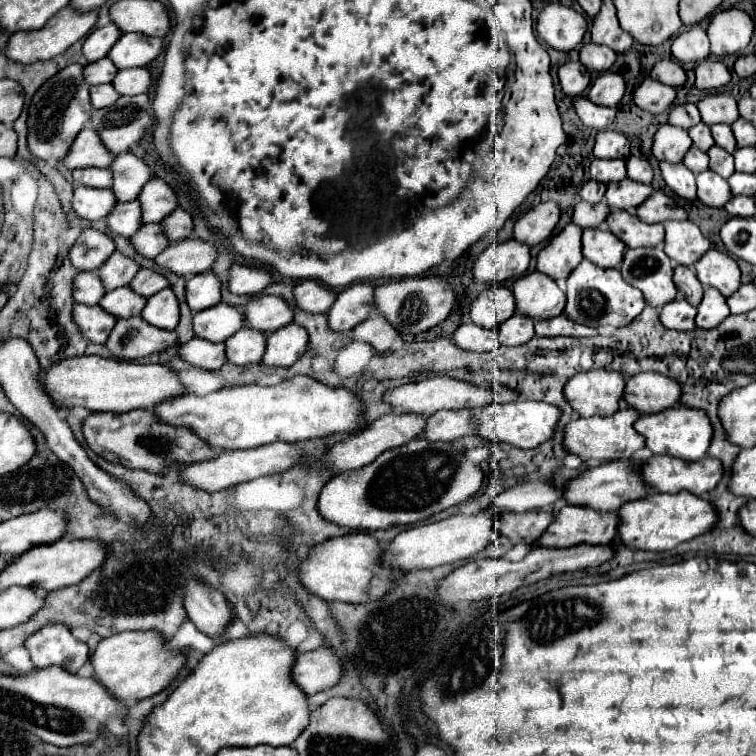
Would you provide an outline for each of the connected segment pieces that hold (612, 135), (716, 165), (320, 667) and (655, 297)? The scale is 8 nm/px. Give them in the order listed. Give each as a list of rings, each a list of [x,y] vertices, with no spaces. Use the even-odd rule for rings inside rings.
[[[599,130],[595,142],[595,158],[627,158],[629,140],[615,130]]]
[[[711,146],[709,148],[709,168],[713,172],[717,172],[721,178],[729,178],[733,172],[735,172],[735,166],[733,166],[733,156],[729,152],[725,152],[723,148],[719,146]]]
[[[333,648],[299,654],[293,664],[293,680],[307,696],[333,688],[341,678],[343,664]]]
[[[625,250],[621,262],[623,280],[639,288],[649,306],[665,306],[677,298],[677,288],[671,280],[673,266],[663,250]]]

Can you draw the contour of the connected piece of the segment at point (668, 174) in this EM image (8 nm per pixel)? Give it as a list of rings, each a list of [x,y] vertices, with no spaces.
[[[661,162],[661,176],[665,184],[681,198],[685,200],[695,200],[697,198],[697,188],[695,188],[695,174],[689,172],[683,164],[669,164]]]

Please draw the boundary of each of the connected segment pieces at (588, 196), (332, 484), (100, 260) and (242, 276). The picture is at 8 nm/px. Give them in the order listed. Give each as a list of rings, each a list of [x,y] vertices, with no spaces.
[[[587,180],[585,184],[583,184],[583,188],[581,188],[581,198],[583,200],[587,200],[587,202],[601,202],[603,198],[605,198],[605,184],[603,182],[597,182],[597,180]]]
[[[415,438],[405,446],[383,452],[365,468],[333,476],[319,494],[319,512],[325,520],[353,530],[409,526],[465,502],[481,484],[483,472],[467,460],[463,448],[453,448],[451,442]]]
[[[87,228],[81,232],[77,242],[73,244],[69,258],[71,258],[71,264],[79,272],[83,272],[83,270],[101,268],[101,264],[105,264],[105,260],[113,252],[115,252],[115,242],[107,234],[95,228]]]
[[[233,264],[229,270],[229,290],[233,294],[259,294],[273,282],[273,276],[265,268],[251,264]]]

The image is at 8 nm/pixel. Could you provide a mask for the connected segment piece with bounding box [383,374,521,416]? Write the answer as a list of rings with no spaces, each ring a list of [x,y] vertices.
[[[439,374],[421,382],[409,382],[403,384],[391,392],[385,394],[385,402],[389,402],[395,410],[403,410],[403,412],[415,412],[415,414],[423,414],[423,416],[431,416],[433,412],[439,410],[461,410],[461,408],[481,408],[485,404],[491,402],[483,402],[483,400],[505,400],[505,402],[513,402],[517,400],[521,394],[515,388],[509,386],[501,386],[501,388],[485,388],[485,386],[475,386],[471,382],[463,382],[457,378],[451,378],[447,374]]]

